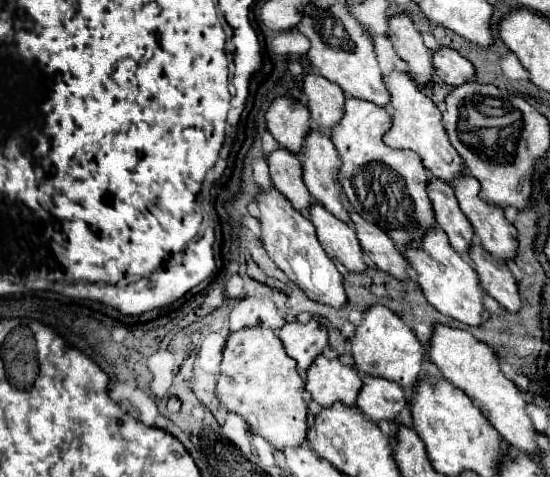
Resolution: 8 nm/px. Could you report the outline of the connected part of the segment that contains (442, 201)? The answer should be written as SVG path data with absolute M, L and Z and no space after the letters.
M432 179L428 193L434 201L434 213L438 217L438 225L446 231L450 245L454 247L456 253L466 255L468 249L472 247L474 231L472 231L470 221L464 217L462 209L458 207L454 189L446 185L444 181Z

